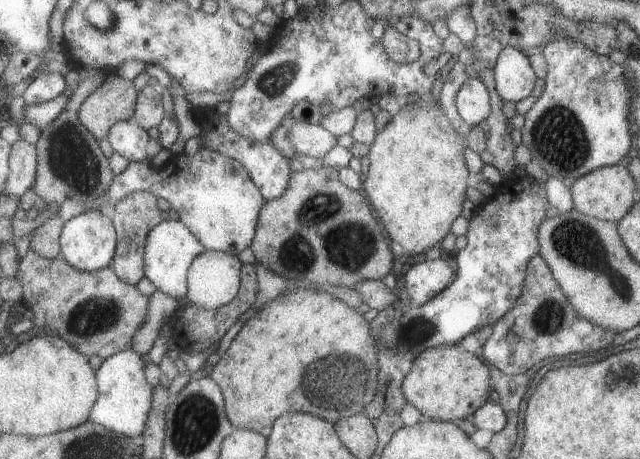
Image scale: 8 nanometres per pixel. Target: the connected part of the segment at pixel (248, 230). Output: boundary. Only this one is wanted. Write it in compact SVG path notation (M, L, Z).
M200 148L192 156L173 154L165 167L155 167L153 163L146 161L130 162L122 173L115 176L105 196L97 198L95 202L85 203L70 197L59 204L58 213L63 222L67 222L91 208L98 207L100 210L101 206L109 203L115 206L135 192L151 192L153 196L165 199L205 248L235 256L254 243L259 218L267 203L259 186L241 162L221 152Z

